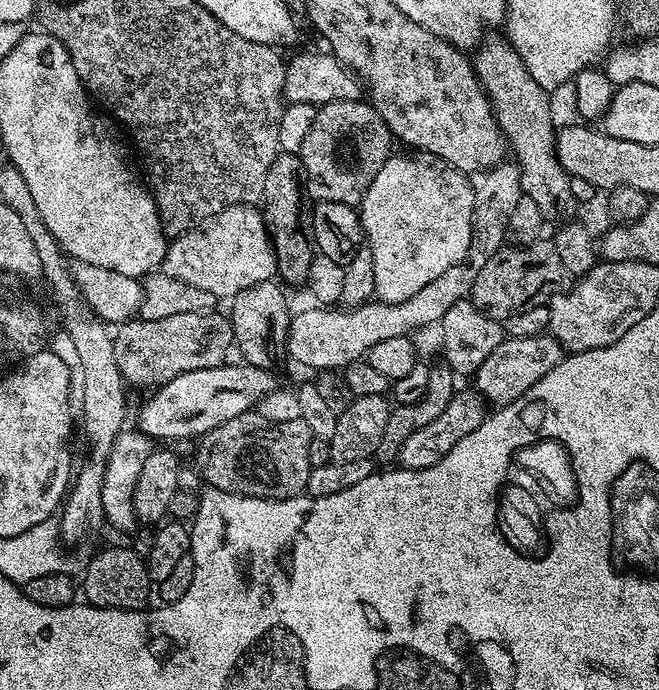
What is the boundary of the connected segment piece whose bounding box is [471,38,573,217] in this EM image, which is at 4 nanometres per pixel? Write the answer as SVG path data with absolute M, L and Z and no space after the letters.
M507 39L483 41L482 47L471 61L476 77L484 88L492 111L496 114L496 127L503 134L507 147L516 157L520 170L520 190L523 195L534 198L549 217L560 212L560 204L573 203L570 194L570 177L556 157L557 125L552 125L552 108L548 105L549 93L534 78L522 62L520 53Z

